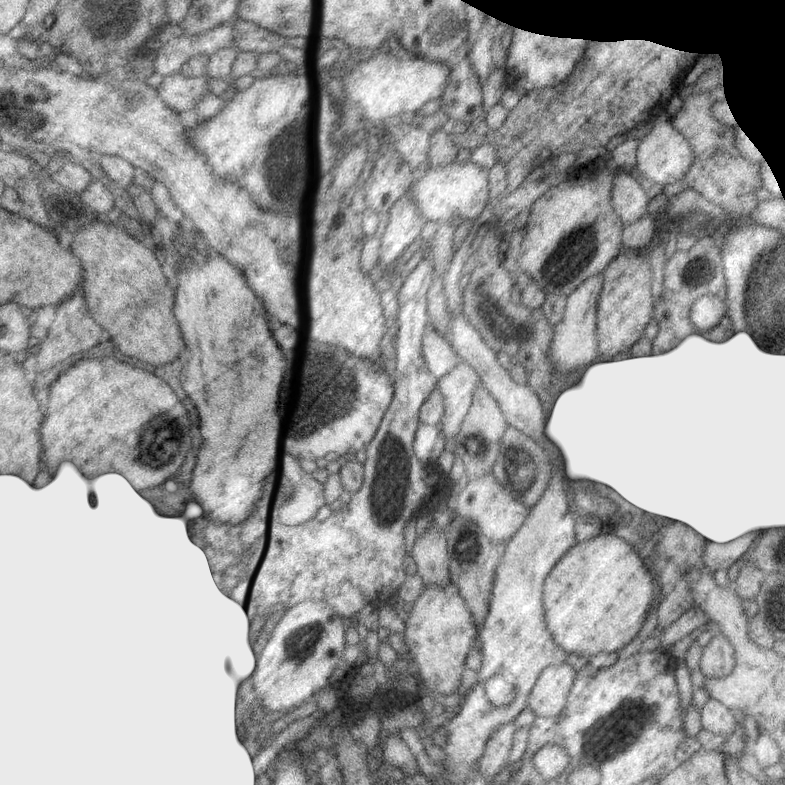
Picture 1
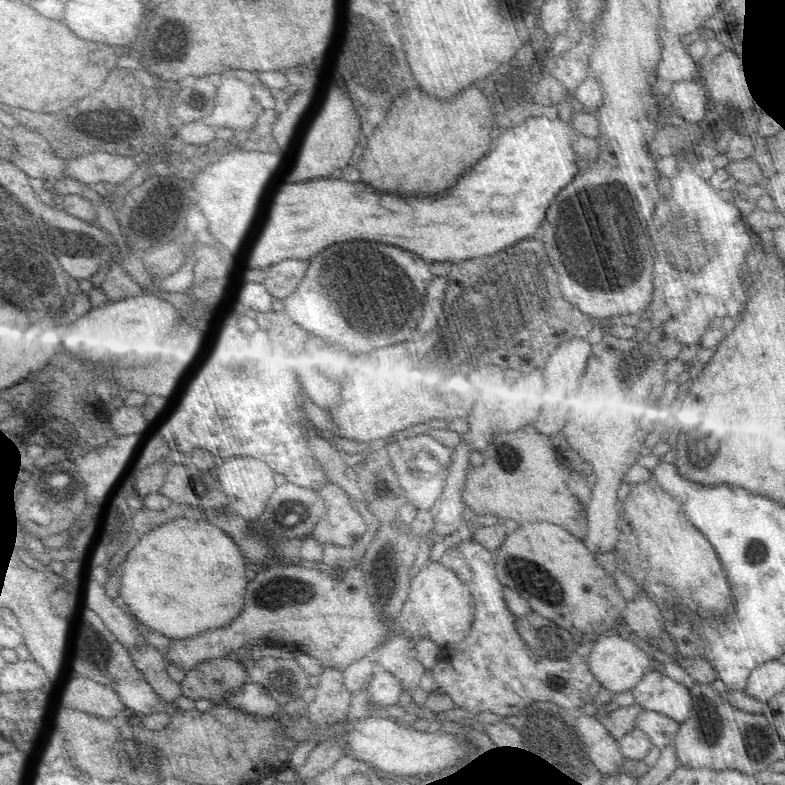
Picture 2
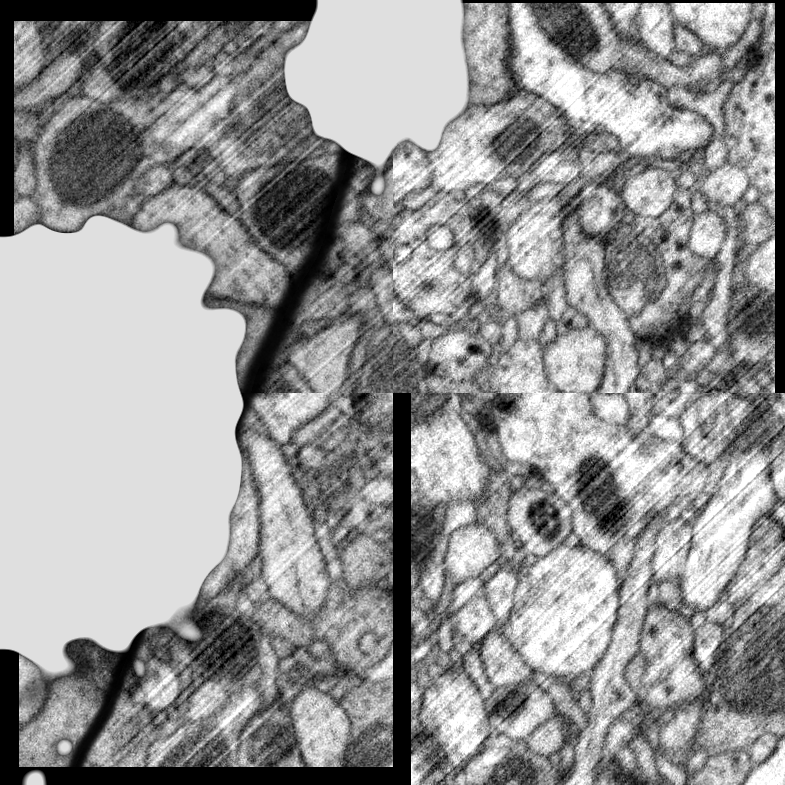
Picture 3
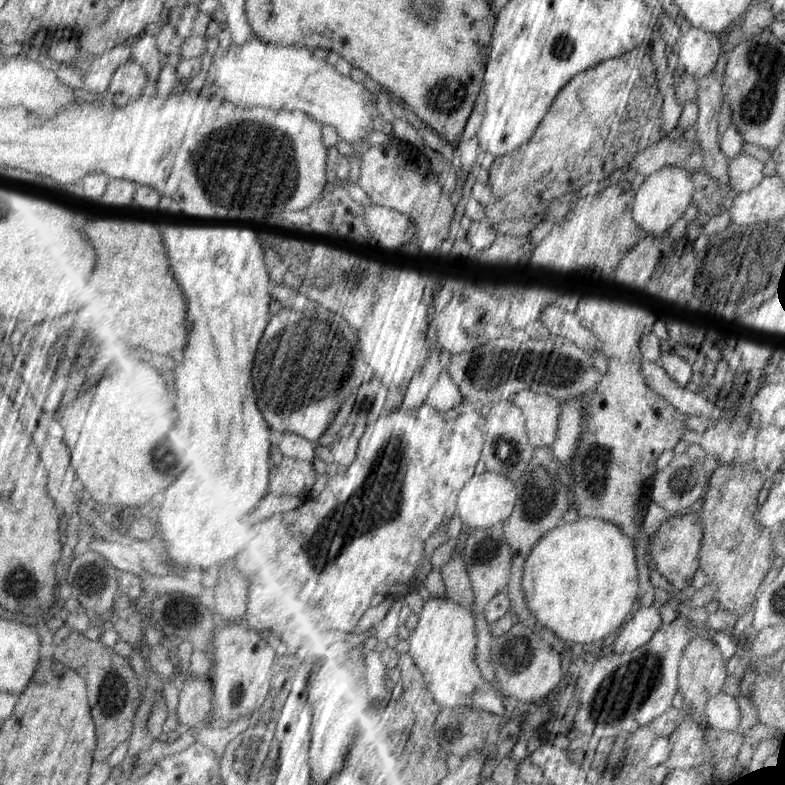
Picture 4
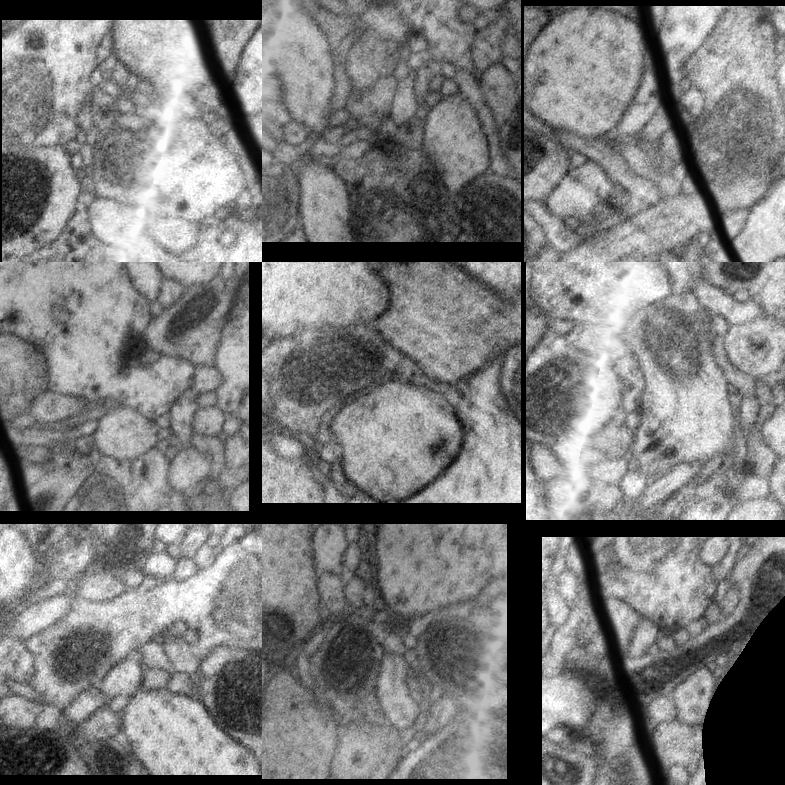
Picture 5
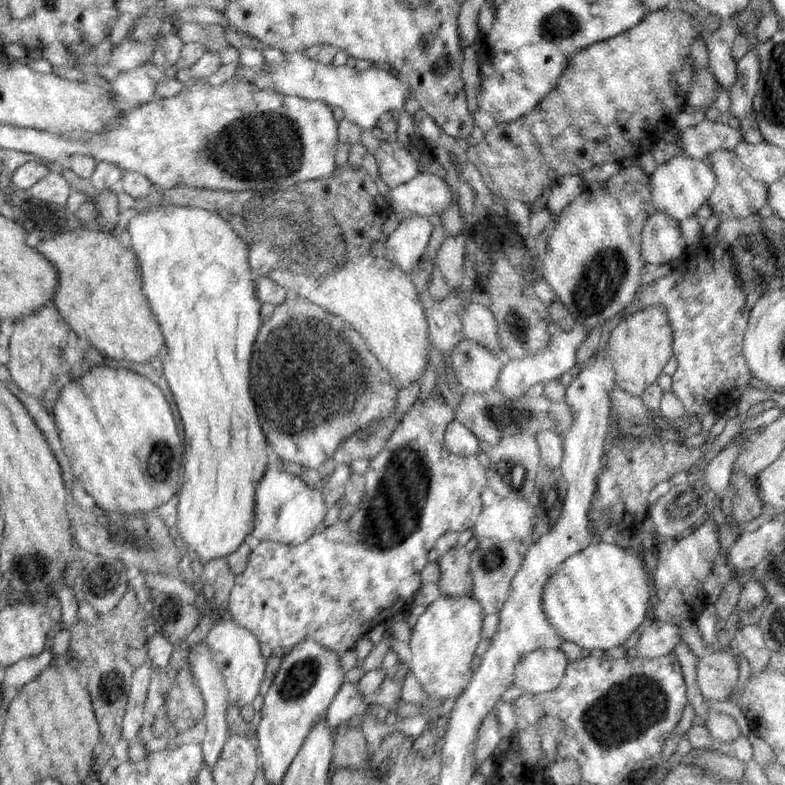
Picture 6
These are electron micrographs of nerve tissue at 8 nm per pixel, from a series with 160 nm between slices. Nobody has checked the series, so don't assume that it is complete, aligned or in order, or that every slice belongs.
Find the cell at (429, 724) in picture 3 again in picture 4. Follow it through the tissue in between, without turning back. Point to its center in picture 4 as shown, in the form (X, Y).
(442, 645)

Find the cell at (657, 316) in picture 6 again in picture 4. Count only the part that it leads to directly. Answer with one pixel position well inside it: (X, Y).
(626, 425)

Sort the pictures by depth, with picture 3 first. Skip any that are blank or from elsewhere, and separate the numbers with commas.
3, 5, 2, 4, 6, 1

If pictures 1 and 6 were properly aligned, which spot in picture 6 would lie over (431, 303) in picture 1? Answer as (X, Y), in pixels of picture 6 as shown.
(462, 301)

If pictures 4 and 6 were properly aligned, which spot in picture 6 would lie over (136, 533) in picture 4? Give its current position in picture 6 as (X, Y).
(143, 542)

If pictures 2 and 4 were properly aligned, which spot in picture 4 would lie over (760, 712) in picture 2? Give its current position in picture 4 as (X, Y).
(721, 49)

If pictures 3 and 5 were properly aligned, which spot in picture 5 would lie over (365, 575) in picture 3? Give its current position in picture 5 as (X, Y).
(368, 40)

